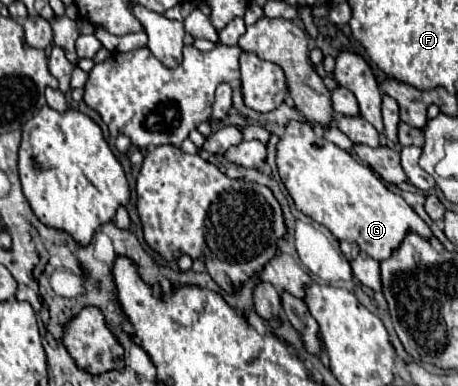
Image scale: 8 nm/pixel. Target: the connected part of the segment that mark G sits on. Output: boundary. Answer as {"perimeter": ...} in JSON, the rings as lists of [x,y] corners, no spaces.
{"perimeter":[[[286,123],[284,135],[276,145],[276,167],[296,209],[328,227],[336,239],[358,243],[360,249],[376,261],[388,259],[402,243],[406,231],[416,231],[426,239],[432,237],[428,225],[400,195],[392,193],[370,167],[356,161],[350,151],[316,135],[308,123]]]}

